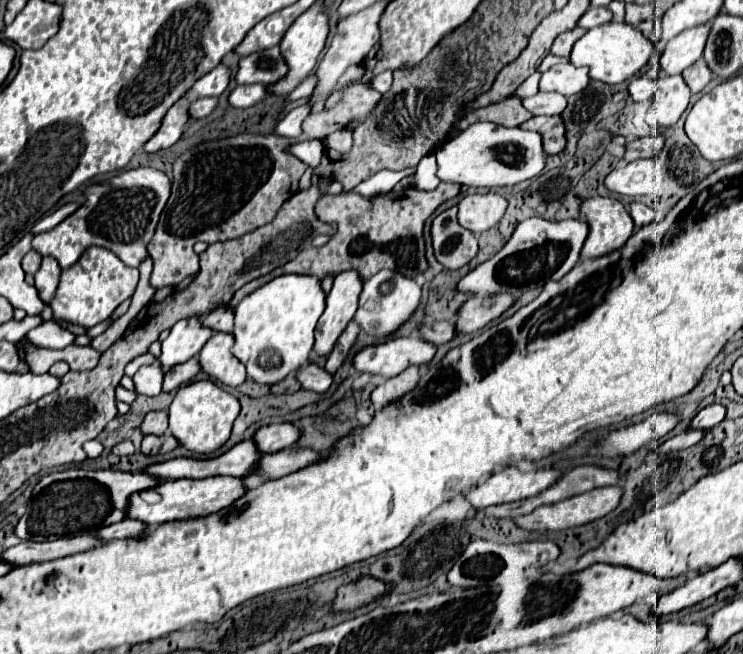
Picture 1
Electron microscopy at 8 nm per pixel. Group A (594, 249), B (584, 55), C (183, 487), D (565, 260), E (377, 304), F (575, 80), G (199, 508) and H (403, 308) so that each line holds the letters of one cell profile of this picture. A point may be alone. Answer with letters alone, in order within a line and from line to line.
A
B
C G
D
E H
F

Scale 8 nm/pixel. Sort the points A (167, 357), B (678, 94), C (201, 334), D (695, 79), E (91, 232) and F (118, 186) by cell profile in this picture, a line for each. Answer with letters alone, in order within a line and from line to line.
A C
B
D
E F

